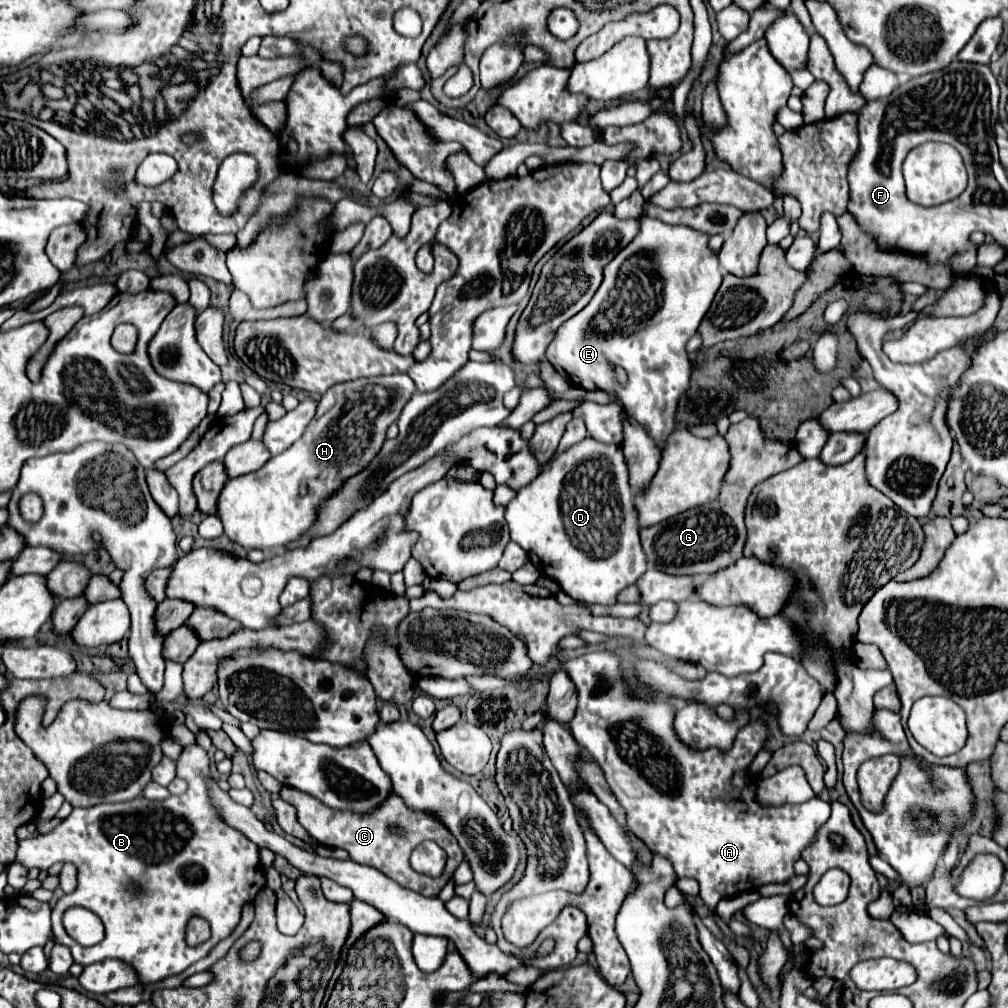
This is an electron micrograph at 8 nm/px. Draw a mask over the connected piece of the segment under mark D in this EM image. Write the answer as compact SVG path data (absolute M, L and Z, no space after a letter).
M585 438L573 444L557 460L553 460L529 486L517 492L505 510L505 520L511 532L511 540L527 552L535 568L559 582L561 590L575 600L615 606L617 594L623 588L635 584L637 578L641 578L641 574L647 570L645 552L639 538L637 508L633 504L627 464L619 446L603 444L593 438Z

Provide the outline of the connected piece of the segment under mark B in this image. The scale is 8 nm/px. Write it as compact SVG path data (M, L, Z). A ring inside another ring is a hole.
M195 744L183 748L183 754L177 760L179 776L199 776L189 784L189 790L181 796L169 796L167 800L147 800L143 796L119 802L119 804L97 804L93 808L75 808L65 822L53 830L51 834L21 840L17 850L17 862L27 868L41 868L47 870L55 862L71 862L77 866L79 872L79 886L73 894L63 896L53 908L53 934L59 944L71 948L73 960L81 966L89 966L93 962L101 962L107 958L115 958L127 962L135 972L141 984L159 982L167 976L181 974L185 968L195 964L197 960L205 958L221 940L225 940L241 920L243 906L251 904L259 890L265 888L265 874L259 862L259 846L249 842L243 834L237 834L231 826L221 822L219 810L213 806L209 798L209 756L207 752ZM133 880L139 880L143 892L133 898L129 886ZM81 906L95 912L101 922L105 924L105 940L95 946L81 946L77 944L67 932L61 922L63 914L73 908ZM191 918L203 918L211 926L211 940L191 948L185 942L185 928Z

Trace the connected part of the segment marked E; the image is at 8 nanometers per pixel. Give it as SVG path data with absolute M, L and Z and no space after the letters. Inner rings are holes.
M641 216L641 230L639 234L633 238L631 244L627 244L611 262L609 266L605 268L605 278L601 282L601 286L597 288L595 296L591 298L591 302L579 312L575 314L575 318L569 318L569 322L563 322L559 328L557 328L557 334L553 338L553 342L549 344L547 348L547 360L559 370L559 374L567 380L567 384L575 386L575 388L585 388L585 390L607 390L607 392L617 392L617 396L621 398L623 402L623 408L631 414L631 418L637 422L637 424L643 424L645 430L649 430L649 436L653 436L653 442L657 442L659 450L665 448L665 438L669 438L669 434L675 430L677 422L675 422L675 412L677 412L677 402L681 400L681 394L685 394L685 390L689 390L689 374L693 372L693 364L687 356L687 342L689 338L697 332L701 320L703 320L703 314L709 310L713 298L715 298L715 292L719 290L721 282L723 282L723 274L719 270L719 262L717 262L717 256L711 252L711 248L707 246L707 240L709 236L707 234L701 234L697 230L689 230L687 226L669 226L661 220L655 220L655 218L649 218L649 216ZM641 296L643 298L655 298L657 302L651 302L653 306L645 306L641 304ZM621 366L625 372L627 372L627 382L621 384L617 382L617 374L615 374L615 368Z

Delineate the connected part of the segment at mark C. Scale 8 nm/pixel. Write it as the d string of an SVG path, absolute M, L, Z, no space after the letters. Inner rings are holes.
M289 786L281 788L281 798L297 808L299 822L319 844L325 844L331 848L345 848L349 852L351 860L373 866L379 872L383 872L387 878L395 880L397 884L411 886L413 892L419 892L423 896L437 896L441 892L441 888L445 886L445 882L453 876L455 868L463 860L463 850L461 850L461 846L457 846L457 840L453 838L453 834L449 834L449 828L445 824L441 824L439 818L433 818L433 814L425 814L425 810L409 810L405 806L405 802L401 802L401 798L397 798L395 792L389 796L387 802L381 802L381 806L377 806L377 810L373 810L373 814L349 814L345 810L329 810L329 806L321 806L321 802L317 802L317 798L313 798L311 794L293 790ZM391 824L403 826L407 830L407 836L405 838L391 836L387 830ZM425 840L437 842L447 852L447 866L445 866L445 872L441 878L421 876L409 864L411 852Z

